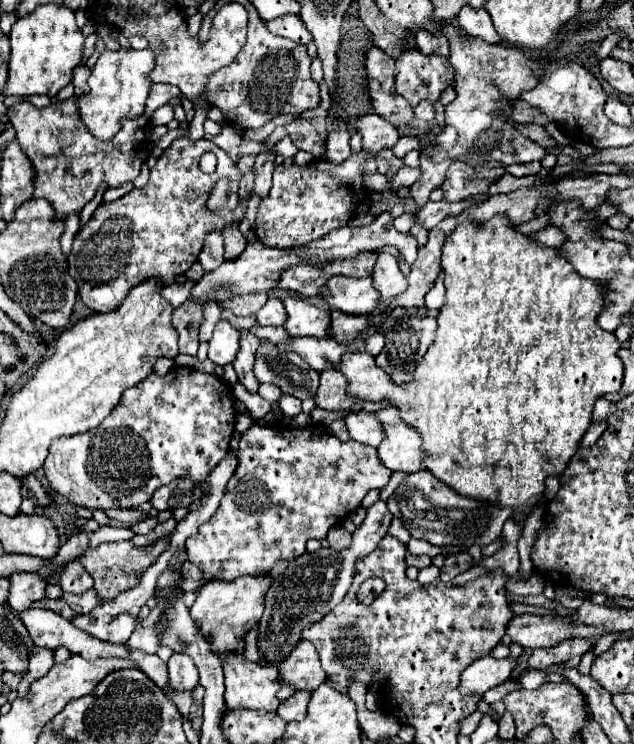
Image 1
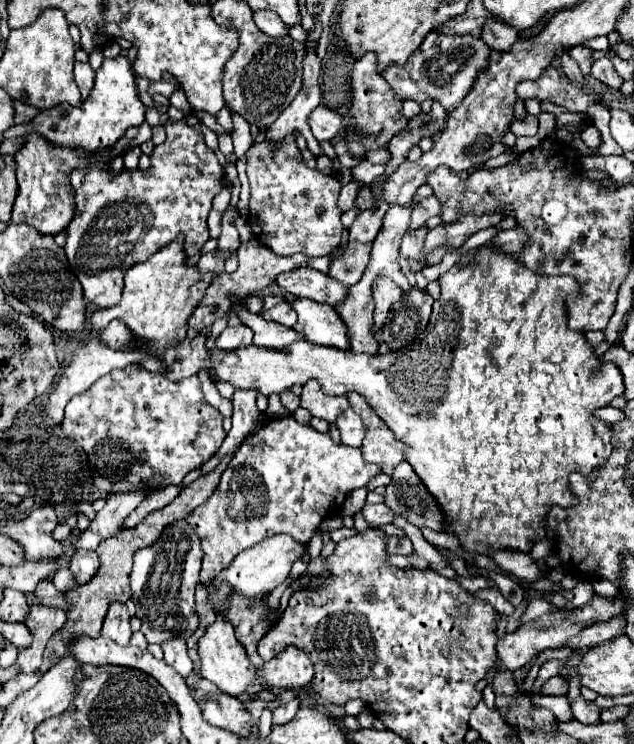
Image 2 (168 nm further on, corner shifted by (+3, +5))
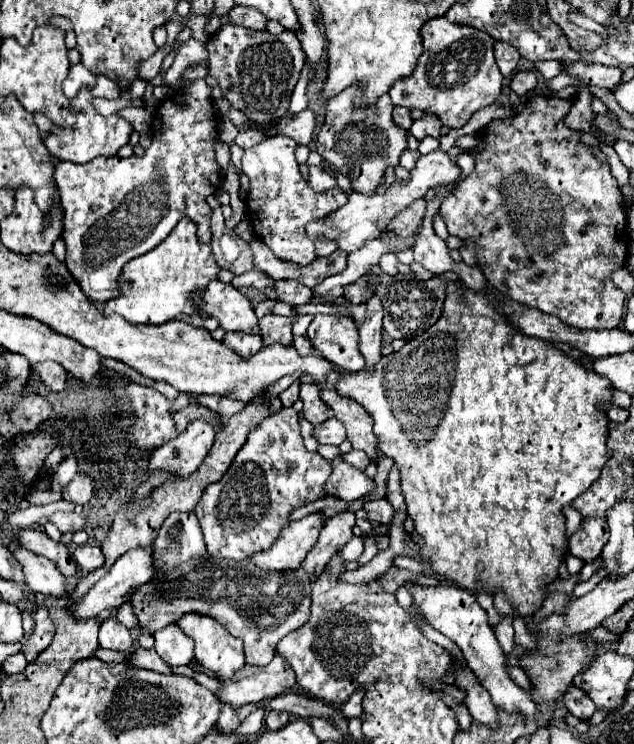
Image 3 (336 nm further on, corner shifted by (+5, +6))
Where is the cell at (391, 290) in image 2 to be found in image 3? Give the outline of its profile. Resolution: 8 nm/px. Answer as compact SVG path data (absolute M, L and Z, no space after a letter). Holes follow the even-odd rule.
M373 295L367 301L367 319L359 329L359 347L367 361L367 369L381 359L381 333L383 333L383 305L381 297Z

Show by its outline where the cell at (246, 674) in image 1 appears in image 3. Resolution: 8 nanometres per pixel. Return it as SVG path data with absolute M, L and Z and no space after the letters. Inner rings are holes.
M187 613L177 625L195 641L195 659L207 671L215 673L219 681L233 677L243 665L243 645L213 617Z

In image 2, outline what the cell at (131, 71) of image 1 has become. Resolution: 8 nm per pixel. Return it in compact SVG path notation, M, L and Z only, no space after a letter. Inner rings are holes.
M117 56L113 60L105 60L99 72L95 74L95 86L87 100L79 108L73 106L55 106L51 110L39 112L31 122L17 124L7 132L7 138L39 134L47 138L55 146L97 152L101 148L115 146L115 142L127 132L131 126L139 126L145 122L145 104L139 100L135 78L129 70L129 60L125 56Z

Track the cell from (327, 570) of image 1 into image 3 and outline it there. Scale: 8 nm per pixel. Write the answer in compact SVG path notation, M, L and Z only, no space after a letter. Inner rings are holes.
M375 499L375 501L367 501L363 505L363 509L367 511L369 521L377 521L377 523L391 523L395 511L391 507L391 503L387 499Z

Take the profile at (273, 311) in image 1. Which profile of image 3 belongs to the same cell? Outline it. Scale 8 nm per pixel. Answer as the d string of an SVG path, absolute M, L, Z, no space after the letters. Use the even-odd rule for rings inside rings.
M265 315L259 319L261 327L261 339L263 345L273 345L273 343L283 343L289 345L293 341L293 319L283 317L283 315Z

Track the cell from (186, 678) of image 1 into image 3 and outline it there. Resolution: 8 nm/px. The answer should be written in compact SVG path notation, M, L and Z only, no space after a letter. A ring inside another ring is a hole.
M175 623L155 633L155 651L171 667L189 665L193 661L193 641Z

